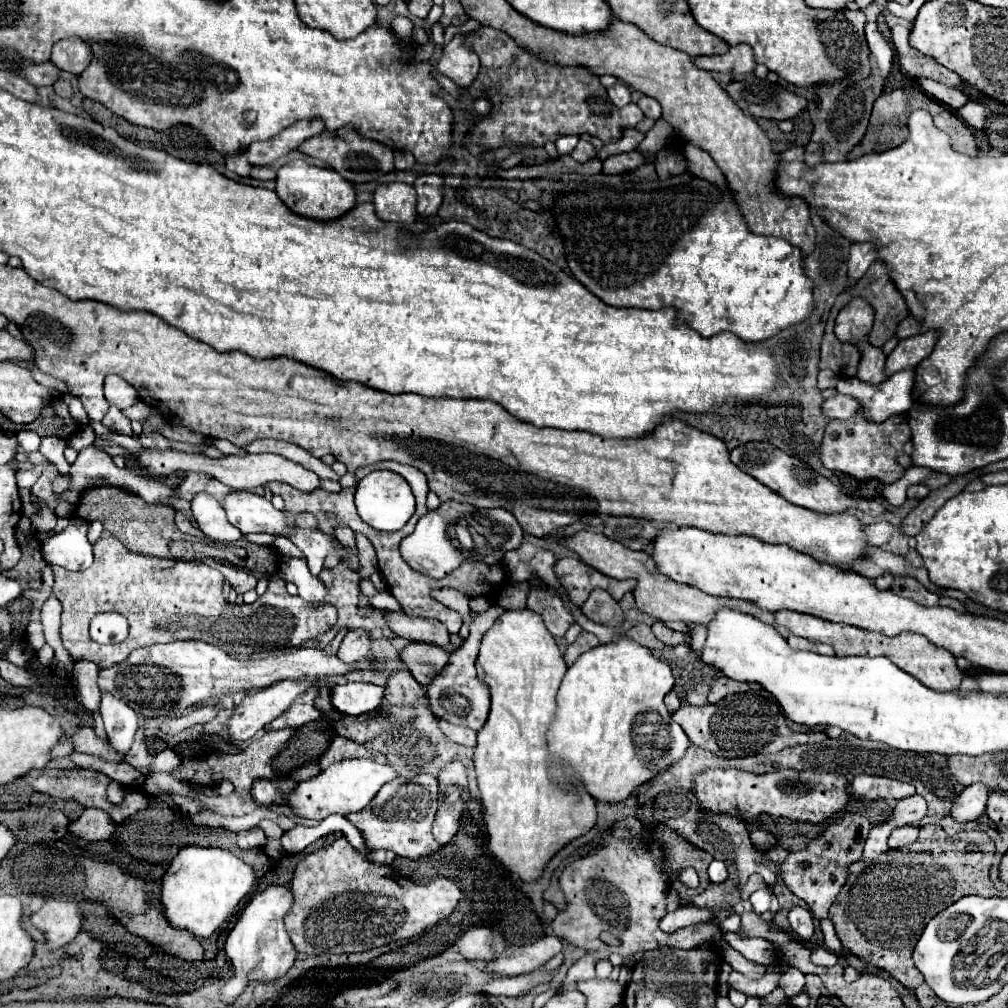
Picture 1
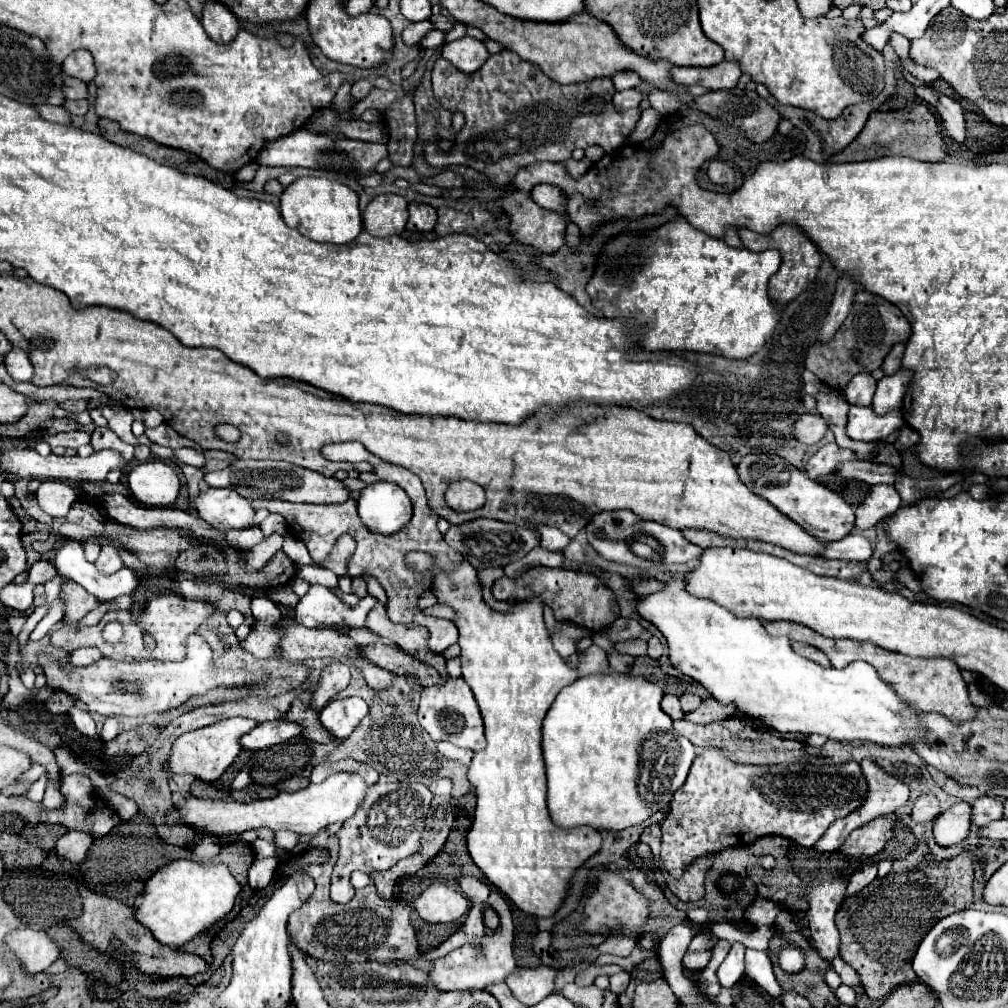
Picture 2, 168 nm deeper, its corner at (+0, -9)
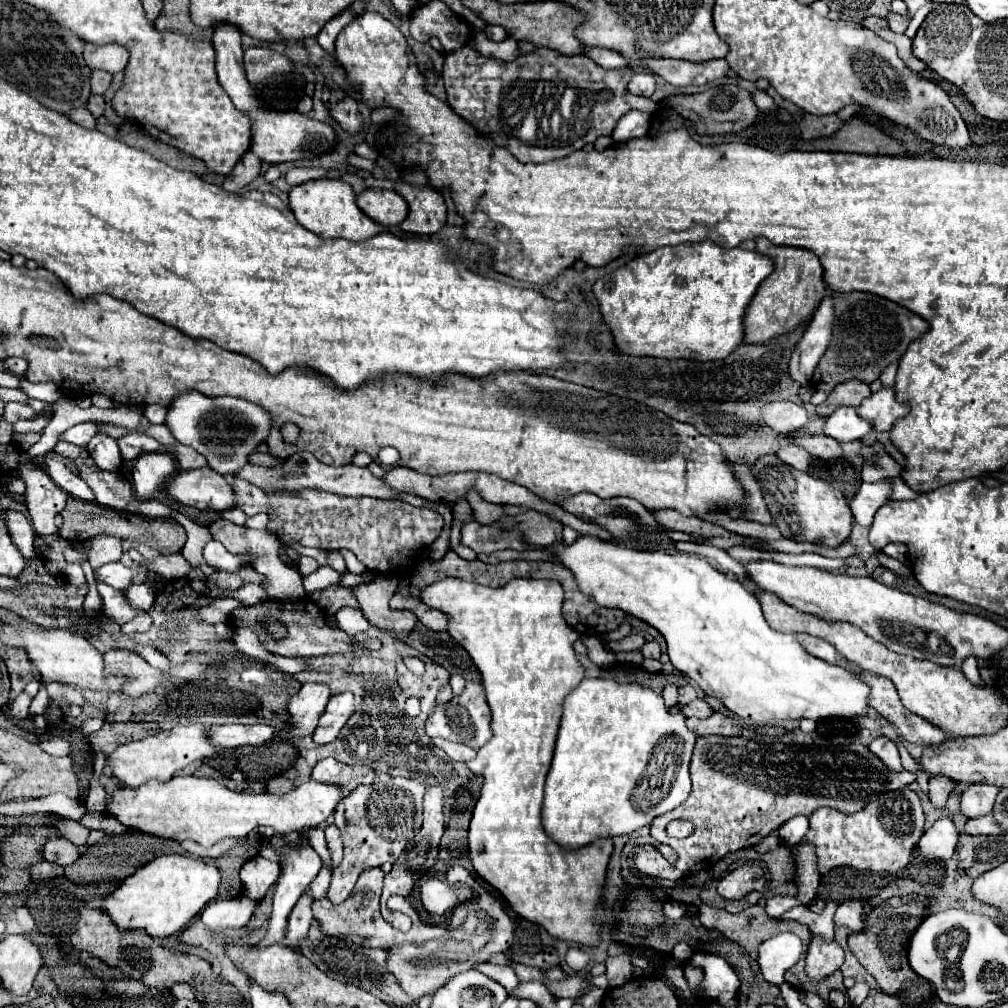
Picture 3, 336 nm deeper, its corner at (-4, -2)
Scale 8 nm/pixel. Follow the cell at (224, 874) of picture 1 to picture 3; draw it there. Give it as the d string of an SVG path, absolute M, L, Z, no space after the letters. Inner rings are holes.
M159 856L127 876L99 906L119 930L145 930L153 938L181 932L217 896L221 874L215 866L189 856Z

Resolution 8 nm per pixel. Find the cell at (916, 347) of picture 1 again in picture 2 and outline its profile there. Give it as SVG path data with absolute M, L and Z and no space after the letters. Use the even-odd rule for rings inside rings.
M899 369L893 375L885 375L877 385L877 393L873 397L873 409L877 409L877 413L887 413L889 409L893 409L893 405L901 407L911 377L913 371L909 369Z

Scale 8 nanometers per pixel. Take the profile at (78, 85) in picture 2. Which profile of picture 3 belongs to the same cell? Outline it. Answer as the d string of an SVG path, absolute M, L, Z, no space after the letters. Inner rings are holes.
M95 70L91 74L91 84L93 84L93 94L105 94L105 90L109 88L113 80L113 74L109 72L103 72L103 70Z

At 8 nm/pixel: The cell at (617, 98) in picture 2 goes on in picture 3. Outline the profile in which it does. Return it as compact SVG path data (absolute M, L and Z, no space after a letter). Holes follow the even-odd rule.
M635 74L629 82L629 92L637 96L651 96L655 92L655 76L653 74Z

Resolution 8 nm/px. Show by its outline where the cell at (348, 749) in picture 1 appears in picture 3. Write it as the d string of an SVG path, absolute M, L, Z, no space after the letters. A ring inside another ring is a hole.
M325 758L317 762L317 766L311 772L311 778L315 782L341 786L345 794L349 794L359 784L371 784L375 778L375 772L369 766L345 766L343 762Z

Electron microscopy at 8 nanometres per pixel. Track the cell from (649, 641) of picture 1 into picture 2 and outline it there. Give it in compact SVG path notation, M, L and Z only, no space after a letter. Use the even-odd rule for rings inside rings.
M643 639L623 641L623 643L615 643L615 649L617 649L619 653L627 653L627 655L633 655L633 657L647 655L647 641L643 641Z

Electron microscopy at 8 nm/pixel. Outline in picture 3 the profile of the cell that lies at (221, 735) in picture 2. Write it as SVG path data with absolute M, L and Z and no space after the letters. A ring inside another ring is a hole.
M201 724L177 726L173 730L159 732L155 736L147 736L143 740L123 744L117 750L113 750L111 754L107 754L107 764L111 766L113 776L127 786L141 786L151 778L167 782L171 776L175 776L175 772L183 770L191 762L201 760L201 758L211 758L217 754L217 748L205 738L207 730L209 730L209 726L201 726Z

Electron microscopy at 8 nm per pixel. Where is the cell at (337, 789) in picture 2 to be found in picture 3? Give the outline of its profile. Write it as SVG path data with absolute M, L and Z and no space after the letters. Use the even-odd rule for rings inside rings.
M173 776L167 782L145 782L139 788L117 786L113 794L107 794L105 812L119 820L123 826L157 836L171 838L177 842L193 840L201 846L213 846L223 838L239 838L249 834L259 826L269 826L279 834L315 828L329 814L335 812L337 804L343 798L343 790L321 784L321 782L305 782L287 794L243 794L225 788L213 778L197 778L197 776Z

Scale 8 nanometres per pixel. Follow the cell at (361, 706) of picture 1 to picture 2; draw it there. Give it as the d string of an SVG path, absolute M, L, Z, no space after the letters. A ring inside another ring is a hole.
M345 697L329 701L325 709L321 709L319 719L333 737L345 739L355 731L367 713L369 705L361 697Z

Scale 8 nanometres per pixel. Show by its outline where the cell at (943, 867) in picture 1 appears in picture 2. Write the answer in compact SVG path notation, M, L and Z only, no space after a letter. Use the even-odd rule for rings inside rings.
M965 849L953 859L931 859L905 873L877 877L865 889L845 899L835 917L841 933L839 955L859 973L867 997L885 999L895 987L917 981L911 961L923 937L937 921L973 903L975 863L975 855Z

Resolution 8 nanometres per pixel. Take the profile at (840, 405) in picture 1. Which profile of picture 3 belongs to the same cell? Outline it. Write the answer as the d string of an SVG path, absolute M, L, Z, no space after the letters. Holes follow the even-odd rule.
M777 400L777 402L765 404L761 408L761 416L769 428L773 428L775 432L781 432L781 434L801 430L809 422L807 412L789 400Z

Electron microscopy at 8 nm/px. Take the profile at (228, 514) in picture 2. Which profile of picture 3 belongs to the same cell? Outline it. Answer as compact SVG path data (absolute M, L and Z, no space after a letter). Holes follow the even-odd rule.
M209 466L179 470L175 478L169 478L165 482L165 492L169 498L187 506L195 506L199 510L223 512L235 506L229 480Z

